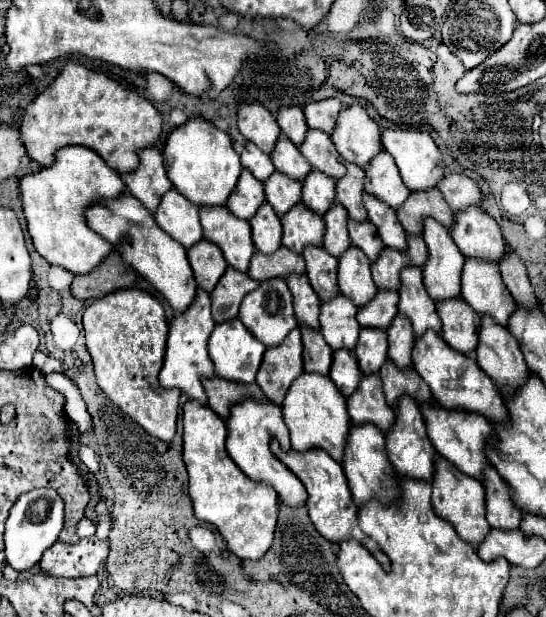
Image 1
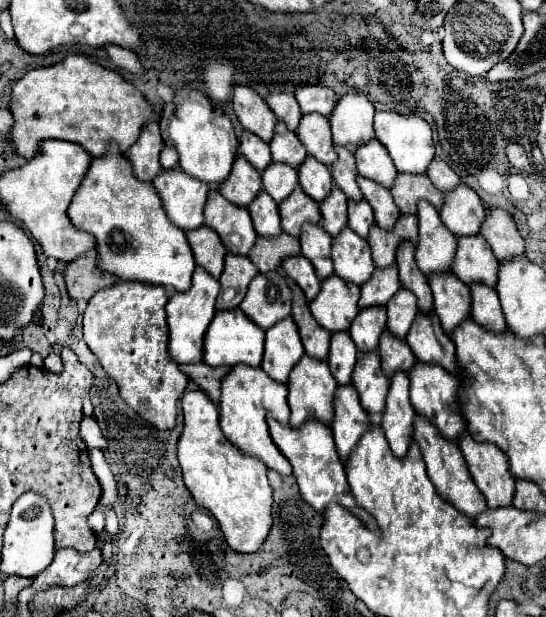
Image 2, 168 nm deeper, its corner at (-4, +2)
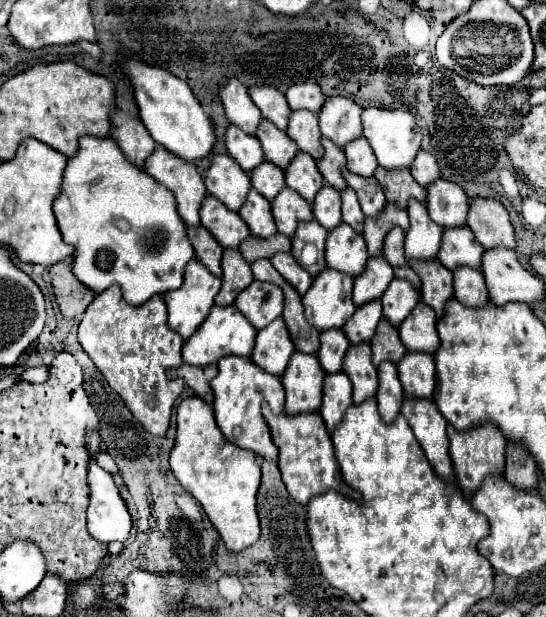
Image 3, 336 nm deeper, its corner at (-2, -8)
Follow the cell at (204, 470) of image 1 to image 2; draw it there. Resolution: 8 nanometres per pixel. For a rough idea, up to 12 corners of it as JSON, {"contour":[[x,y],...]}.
{"contour":[[182,396],[178,462],[226,544],[262,548],[268,468],[222,434],[218,408]]}

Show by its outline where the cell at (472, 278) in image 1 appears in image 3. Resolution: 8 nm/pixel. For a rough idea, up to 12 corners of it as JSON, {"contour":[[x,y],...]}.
{"contour":[[468,226],[444,230],[436,258],[480,270],[484,246]]}

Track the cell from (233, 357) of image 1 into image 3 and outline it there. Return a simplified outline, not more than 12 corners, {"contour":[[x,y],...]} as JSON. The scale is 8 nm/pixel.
{"contour":[[212,306],[182,358],[206,366],[250,358],[256,328],[232,306]]}

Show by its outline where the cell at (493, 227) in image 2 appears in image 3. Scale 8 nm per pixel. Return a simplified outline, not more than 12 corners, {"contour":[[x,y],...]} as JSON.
{"contour":[[470,198],[466,226],[484,248],[514,248],[506,208]]}

